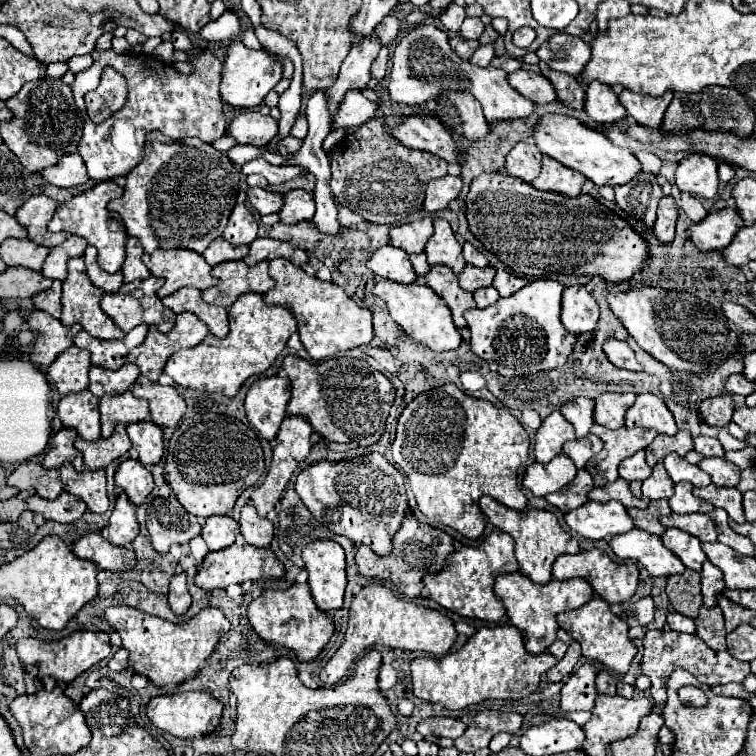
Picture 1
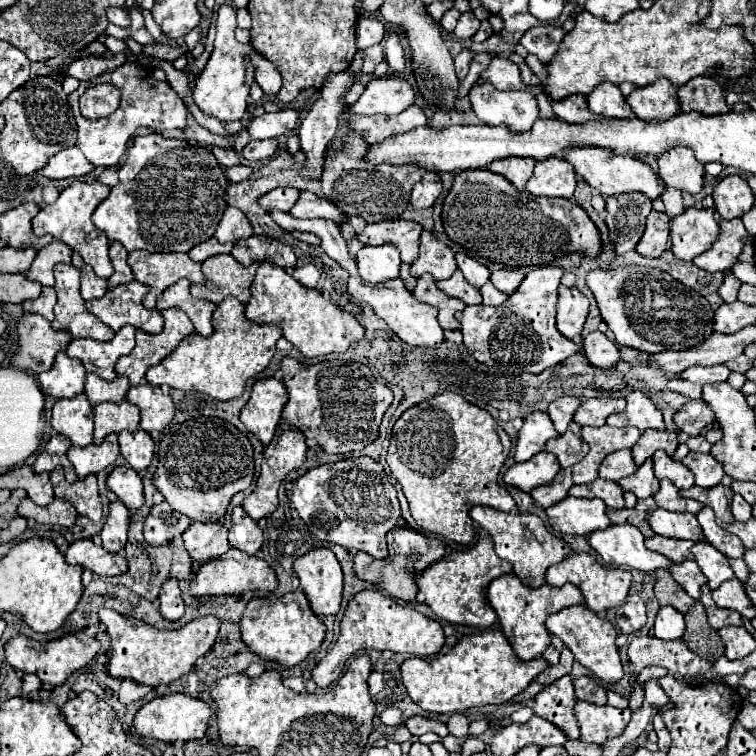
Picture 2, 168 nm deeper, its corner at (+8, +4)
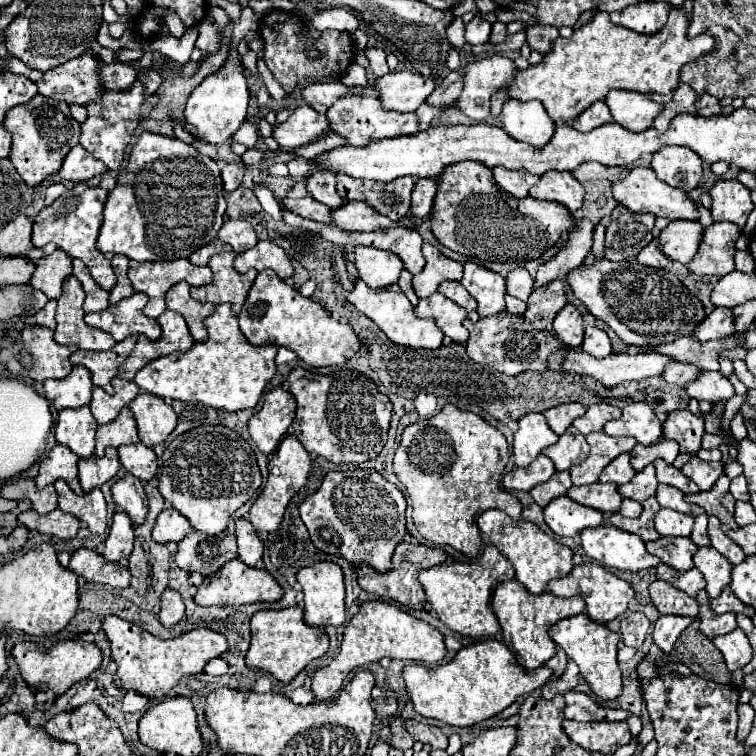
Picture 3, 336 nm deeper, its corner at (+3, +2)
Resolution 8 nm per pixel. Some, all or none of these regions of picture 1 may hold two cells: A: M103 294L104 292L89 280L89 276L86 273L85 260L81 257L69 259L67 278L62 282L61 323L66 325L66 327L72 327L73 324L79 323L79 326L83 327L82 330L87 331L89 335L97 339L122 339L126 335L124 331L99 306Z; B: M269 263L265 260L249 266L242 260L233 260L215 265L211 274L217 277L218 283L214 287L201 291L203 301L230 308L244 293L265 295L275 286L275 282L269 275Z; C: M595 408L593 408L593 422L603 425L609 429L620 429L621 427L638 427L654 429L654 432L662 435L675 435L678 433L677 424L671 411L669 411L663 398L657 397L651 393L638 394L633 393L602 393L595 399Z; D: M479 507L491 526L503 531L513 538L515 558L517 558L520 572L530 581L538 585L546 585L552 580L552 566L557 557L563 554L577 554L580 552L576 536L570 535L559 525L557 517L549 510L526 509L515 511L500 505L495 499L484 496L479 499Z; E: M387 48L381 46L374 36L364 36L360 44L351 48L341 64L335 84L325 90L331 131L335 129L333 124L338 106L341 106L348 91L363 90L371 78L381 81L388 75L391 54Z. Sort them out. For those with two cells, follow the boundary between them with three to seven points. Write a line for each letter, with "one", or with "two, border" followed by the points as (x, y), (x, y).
A: one
B: one
C: two, border (636, 396), (632, 405), (625, 413), (624, 425)
D: one
E: two, border (381, 46), (369, 67), (369, 73), (372, 77)

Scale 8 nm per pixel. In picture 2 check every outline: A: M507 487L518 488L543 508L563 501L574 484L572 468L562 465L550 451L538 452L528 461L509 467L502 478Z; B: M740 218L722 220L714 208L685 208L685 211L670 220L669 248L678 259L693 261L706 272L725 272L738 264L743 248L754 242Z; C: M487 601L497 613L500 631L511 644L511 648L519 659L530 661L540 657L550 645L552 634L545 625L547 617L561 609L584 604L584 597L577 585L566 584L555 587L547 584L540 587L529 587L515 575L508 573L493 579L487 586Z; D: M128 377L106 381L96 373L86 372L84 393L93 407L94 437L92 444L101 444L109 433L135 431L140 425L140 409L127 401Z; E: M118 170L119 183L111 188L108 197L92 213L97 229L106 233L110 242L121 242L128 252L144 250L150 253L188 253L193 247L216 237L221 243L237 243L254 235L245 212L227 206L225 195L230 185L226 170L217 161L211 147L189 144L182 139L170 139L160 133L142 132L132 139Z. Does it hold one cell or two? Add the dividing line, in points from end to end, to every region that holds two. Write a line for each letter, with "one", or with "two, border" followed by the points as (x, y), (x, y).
A: two, border (562, 468), (548, 483), (537, 486), (528, 495)
B: two, border (720, 219), (719, 234), (716, 239), (708, 248), (691, 260)
C: one
D: two, border (126, 398), (117, 401), (103, 401), (94, 406)
E: two, border (228, 206), (222, 212), (222, 216), (214, 230), (214, 236)

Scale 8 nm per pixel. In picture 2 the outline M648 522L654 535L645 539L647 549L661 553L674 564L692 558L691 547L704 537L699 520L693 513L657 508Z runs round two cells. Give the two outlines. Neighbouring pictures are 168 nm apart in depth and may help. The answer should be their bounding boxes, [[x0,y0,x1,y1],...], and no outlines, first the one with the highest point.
[[648,508,703,542],[645,534,694,564]]

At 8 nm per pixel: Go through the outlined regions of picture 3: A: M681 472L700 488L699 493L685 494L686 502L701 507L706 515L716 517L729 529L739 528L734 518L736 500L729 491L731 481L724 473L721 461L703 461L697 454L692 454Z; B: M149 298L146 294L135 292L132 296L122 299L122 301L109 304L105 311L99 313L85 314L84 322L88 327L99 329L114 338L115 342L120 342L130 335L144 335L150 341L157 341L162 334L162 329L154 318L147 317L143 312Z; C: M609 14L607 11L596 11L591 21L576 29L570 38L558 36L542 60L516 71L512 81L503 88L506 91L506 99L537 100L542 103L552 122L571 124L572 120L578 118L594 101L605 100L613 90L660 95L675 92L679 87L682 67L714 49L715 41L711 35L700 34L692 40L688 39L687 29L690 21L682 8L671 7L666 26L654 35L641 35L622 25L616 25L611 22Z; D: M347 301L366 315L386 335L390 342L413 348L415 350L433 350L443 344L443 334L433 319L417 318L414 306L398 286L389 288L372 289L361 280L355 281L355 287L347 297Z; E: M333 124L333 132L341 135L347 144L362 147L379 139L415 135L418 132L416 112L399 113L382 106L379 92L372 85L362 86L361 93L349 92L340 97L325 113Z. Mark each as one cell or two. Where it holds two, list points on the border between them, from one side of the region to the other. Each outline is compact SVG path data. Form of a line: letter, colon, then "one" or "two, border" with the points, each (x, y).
A: two, border (723, 472), (709, 488), (700, 490)
B: one
C: one
D: one
E: one

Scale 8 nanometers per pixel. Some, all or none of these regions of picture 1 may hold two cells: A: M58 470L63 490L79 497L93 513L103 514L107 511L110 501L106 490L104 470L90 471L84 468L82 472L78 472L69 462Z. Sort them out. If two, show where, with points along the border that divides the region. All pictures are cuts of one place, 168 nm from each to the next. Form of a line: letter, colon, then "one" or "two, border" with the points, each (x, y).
A: one

